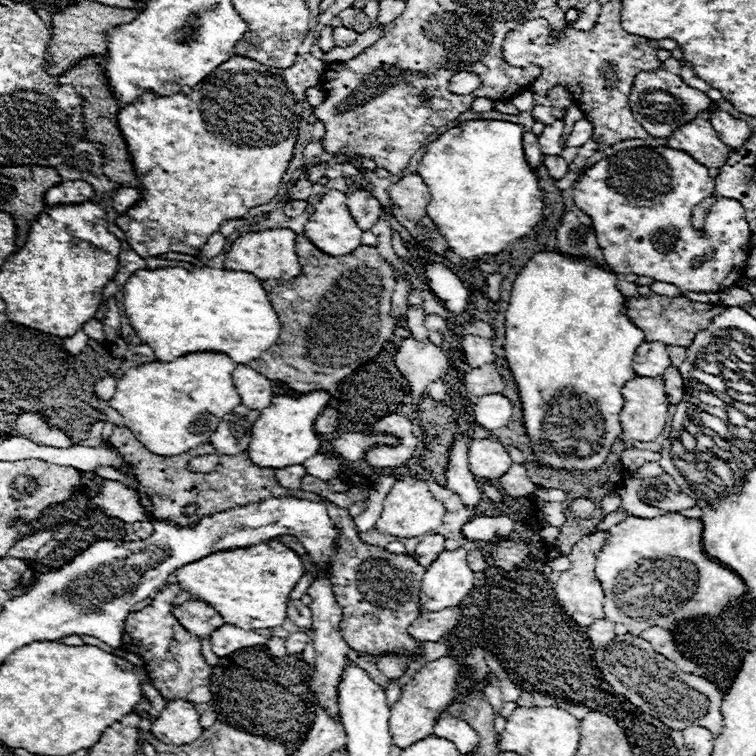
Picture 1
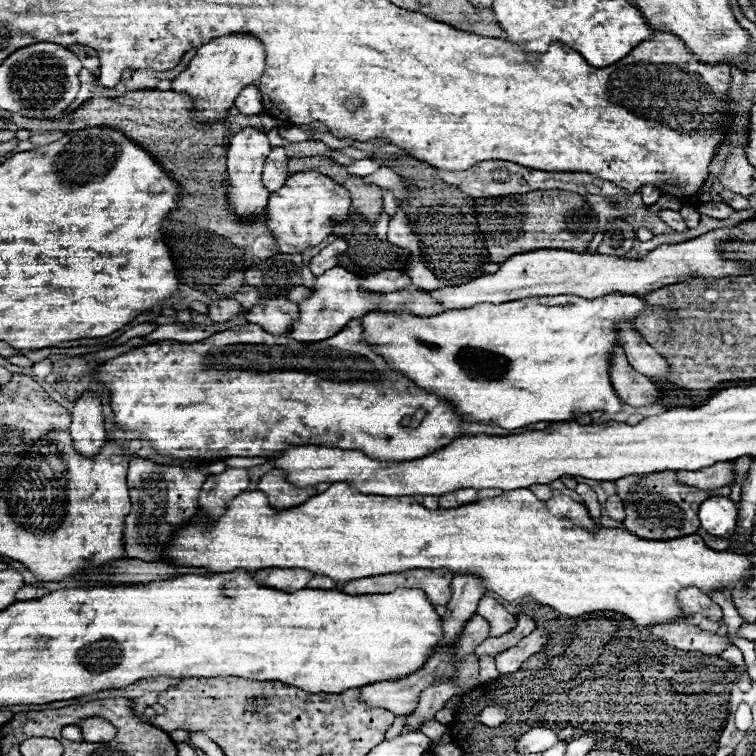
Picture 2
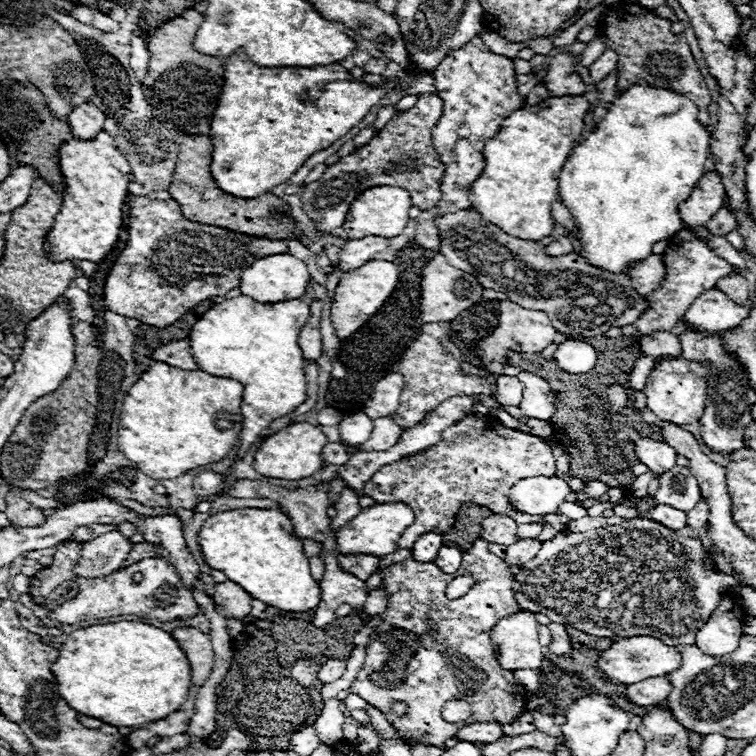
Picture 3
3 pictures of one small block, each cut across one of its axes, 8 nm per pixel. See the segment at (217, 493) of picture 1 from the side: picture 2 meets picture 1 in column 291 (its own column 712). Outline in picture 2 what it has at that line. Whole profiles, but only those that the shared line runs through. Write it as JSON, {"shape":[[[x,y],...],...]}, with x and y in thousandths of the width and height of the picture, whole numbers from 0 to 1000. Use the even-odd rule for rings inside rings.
{"shape":[[[868,624],[862,630],[828,630],[825,635],[815,635],[815,653],[823,659],[825,672],[828,672],[828,688],[825,696],[828,701],[833,701],[836,706],[854,712],[854,714],[889,714],[889,712],[902,712],[918,706],[926,698],[923,685],[923,669],[934,661],[942,659],[944,653],[950,656],[966,656],[966,643],[958,646],[947,646],[947,648],[923,648],[907,640],[899,640],[894,635],[894,624]]]}

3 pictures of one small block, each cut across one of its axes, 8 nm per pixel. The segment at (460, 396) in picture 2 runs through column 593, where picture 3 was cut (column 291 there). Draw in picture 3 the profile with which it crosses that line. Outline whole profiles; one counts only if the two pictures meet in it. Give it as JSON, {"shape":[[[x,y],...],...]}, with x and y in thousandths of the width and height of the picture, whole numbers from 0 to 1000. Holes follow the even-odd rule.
{"shape":[[[315,392],[280,405],[254,431],[251,460],[262,487],[270,492],[278,492],[280,497],[304,500],[304,503],[310,500],[323,511],[323,524],[320,524],[323,566],[317,571],[317,590],[310,603],[312,611],[317,611],[325,603],[325,598],[336,590],[344,569],[349,569],[360,556],[389,545],[397,534],[405,532],[405,495],[402,495],[405,476],[399,468],[399,460],[394,458],[394,442],[405,431],[407,421],[410,421],[410,405],[394,394],[362,399],[362,402],[347,402],[328,392]]]}

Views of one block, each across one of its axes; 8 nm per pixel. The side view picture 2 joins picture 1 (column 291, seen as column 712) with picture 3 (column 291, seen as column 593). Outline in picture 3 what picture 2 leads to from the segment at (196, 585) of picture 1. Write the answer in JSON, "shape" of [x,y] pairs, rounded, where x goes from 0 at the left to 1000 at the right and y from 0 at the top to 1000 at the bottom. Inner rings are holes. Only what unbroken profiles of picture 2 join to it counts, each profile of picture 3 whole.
{"shape":[[[315,672],[315,675],[288,677],[267,693],[267,701],[262,704],[262,720],[267,725],[270,743],[278,751],[294,754],[302,762],[302,767],[317,772],[333,791],[354,802],[362,802],[378,810],[410,810],[426,794],[423,772],[410,759],[410,743],[407,743],[407,735],[402,733],[399,714],[392,709],[386,688],[373,672],[357,672],[357,675]]]}

